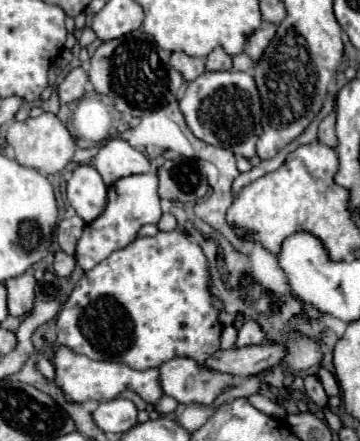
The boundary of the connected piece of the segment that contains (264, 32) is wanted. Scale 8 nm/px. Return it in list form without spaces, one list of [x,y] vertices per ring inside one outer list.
[[[264,23],[260,29],[256,29],[250,37],[248,37],[248,43],[244,47],[244,53],[248,53],[254,61],[260,59],[262,51],[268,47],[270,39],[274,37],[276,33],[276,25],[274,23]]]

